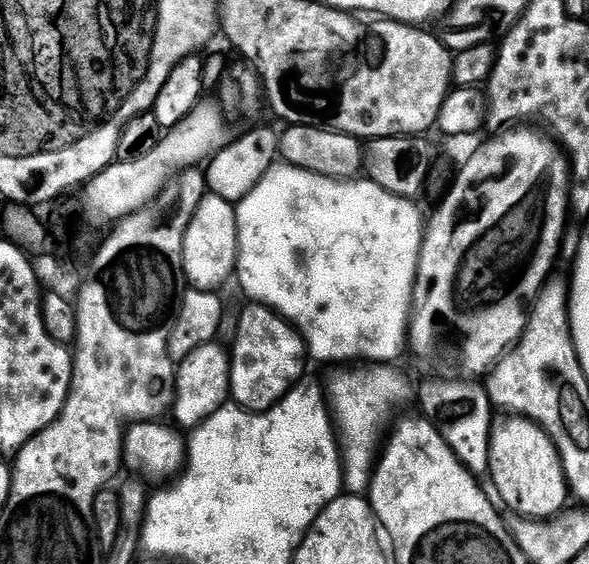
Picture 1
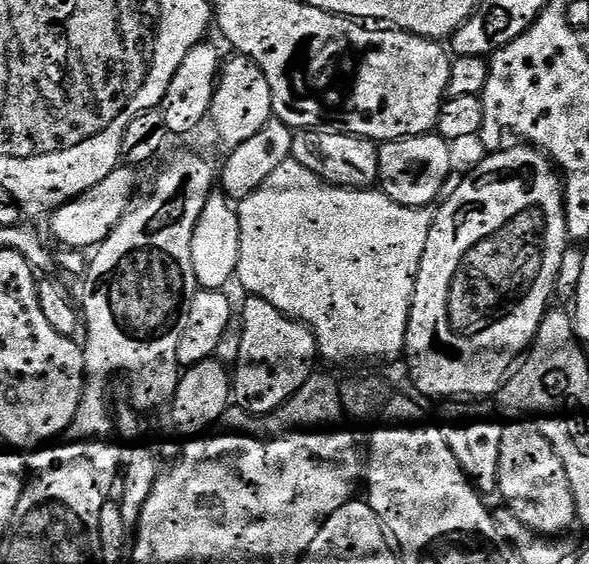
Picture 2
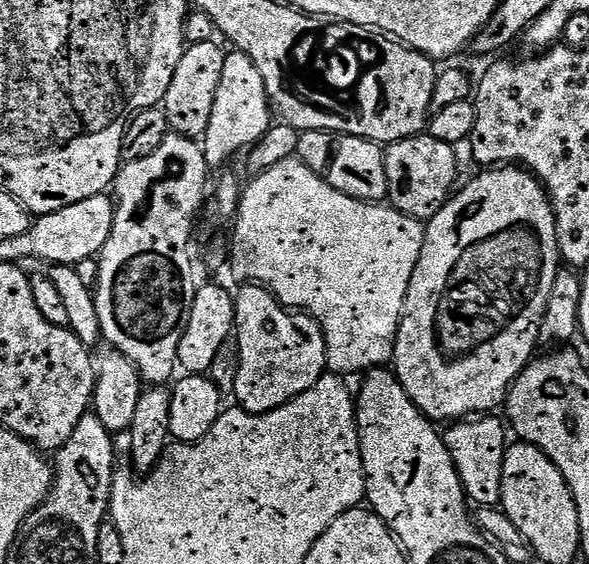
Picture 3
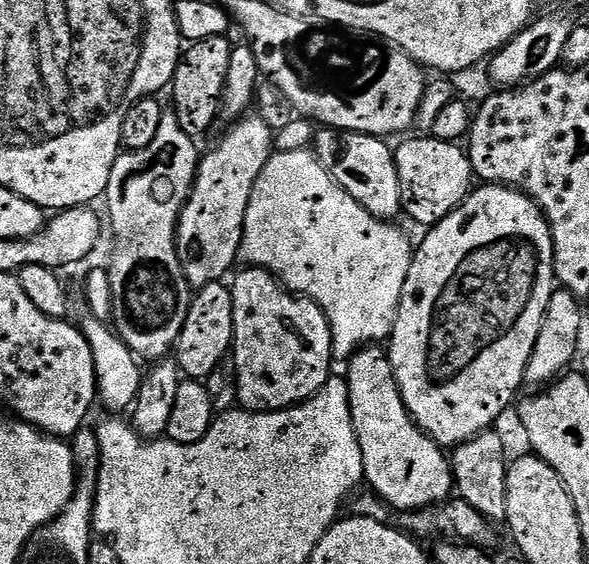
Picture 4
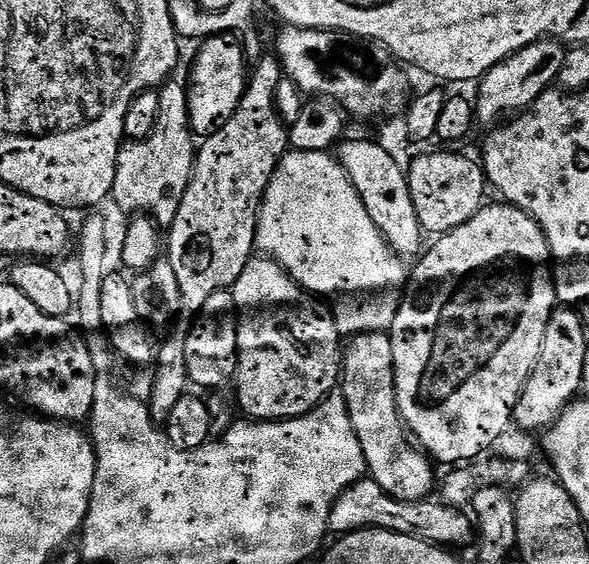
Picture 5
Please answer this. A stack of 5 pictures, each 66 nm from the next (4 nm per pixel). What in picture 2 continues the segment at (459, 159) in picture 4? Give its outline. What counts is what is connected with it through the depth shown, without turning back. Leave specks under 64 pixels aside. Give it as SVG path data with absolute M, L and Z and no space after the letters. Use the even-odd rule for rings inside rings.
M439 134L383 141L378 148L378 166L380 180L388 183L386 191L389 198L407 208L427 209L432 206L428 204L435 205L436 195L445 191L444 183L452 172L452 152L448 148L451 148L449 141Z

